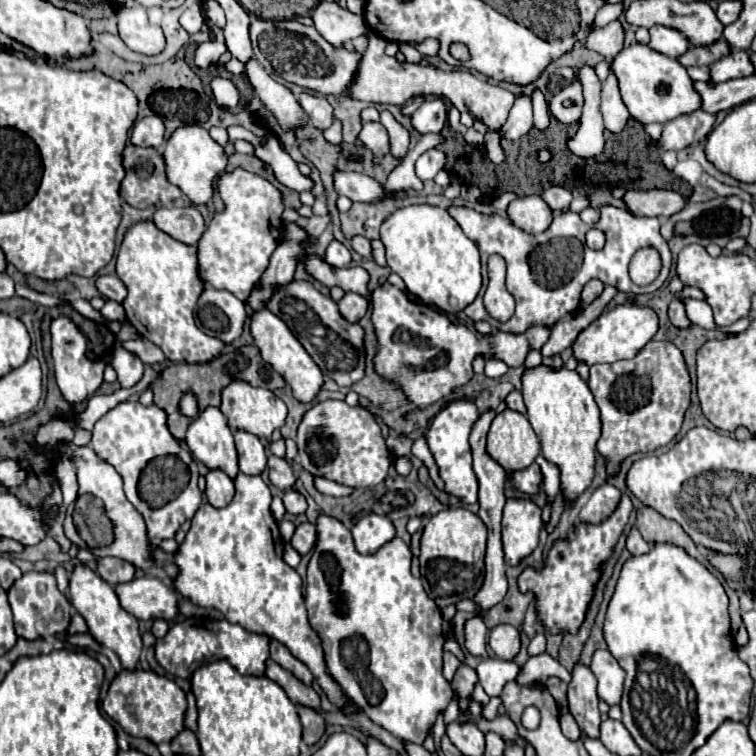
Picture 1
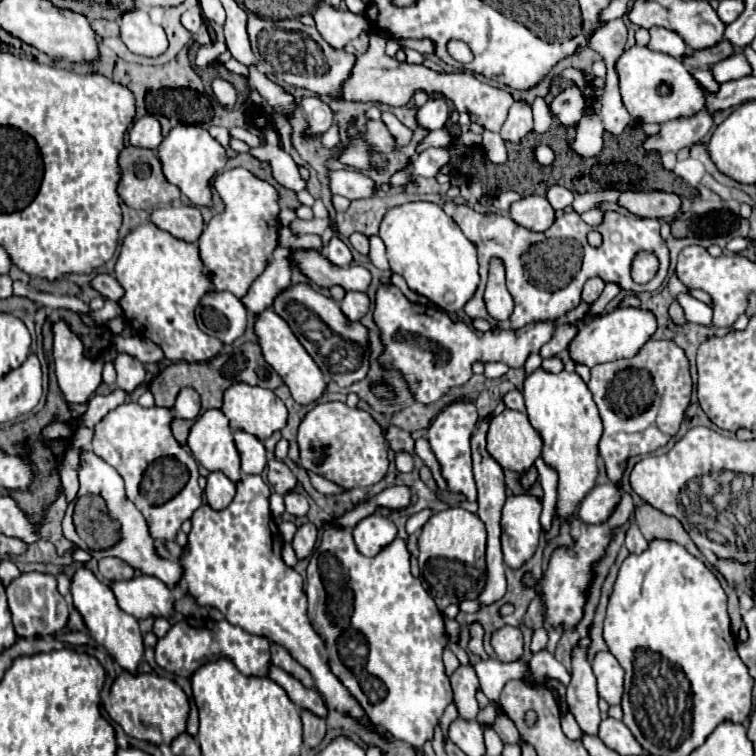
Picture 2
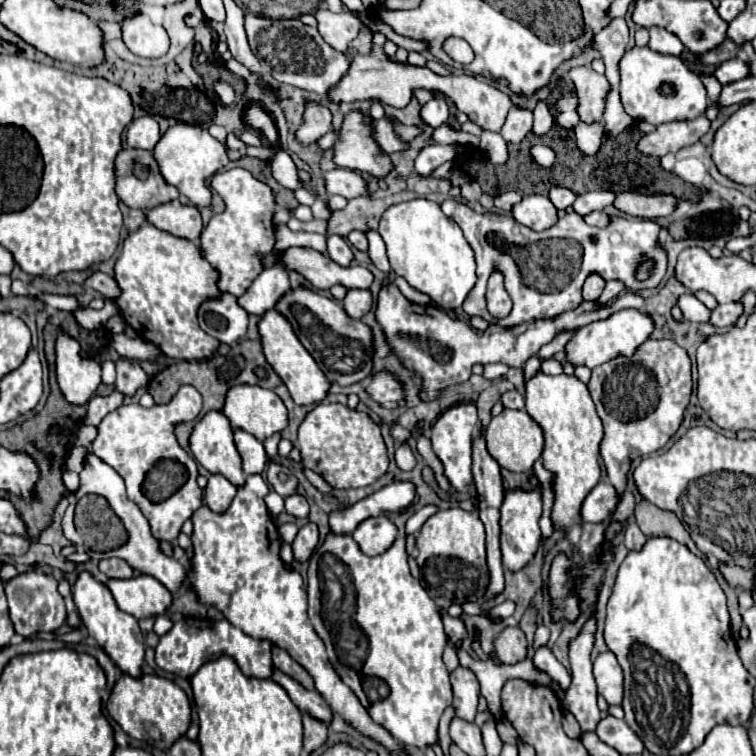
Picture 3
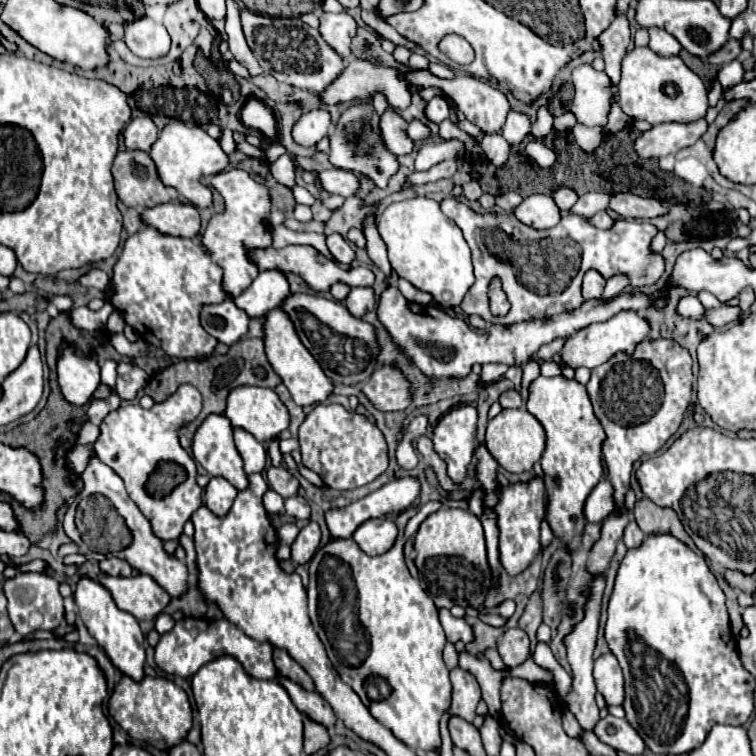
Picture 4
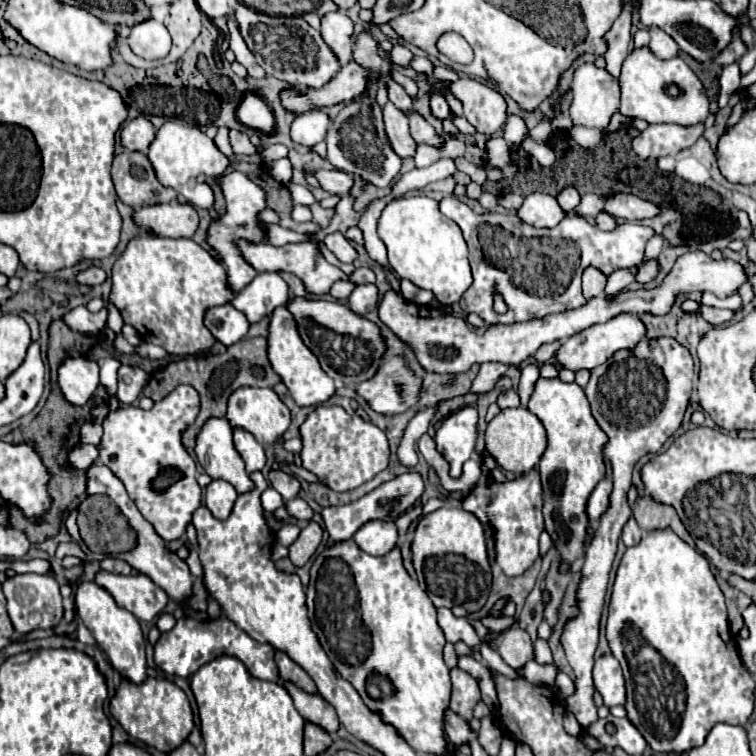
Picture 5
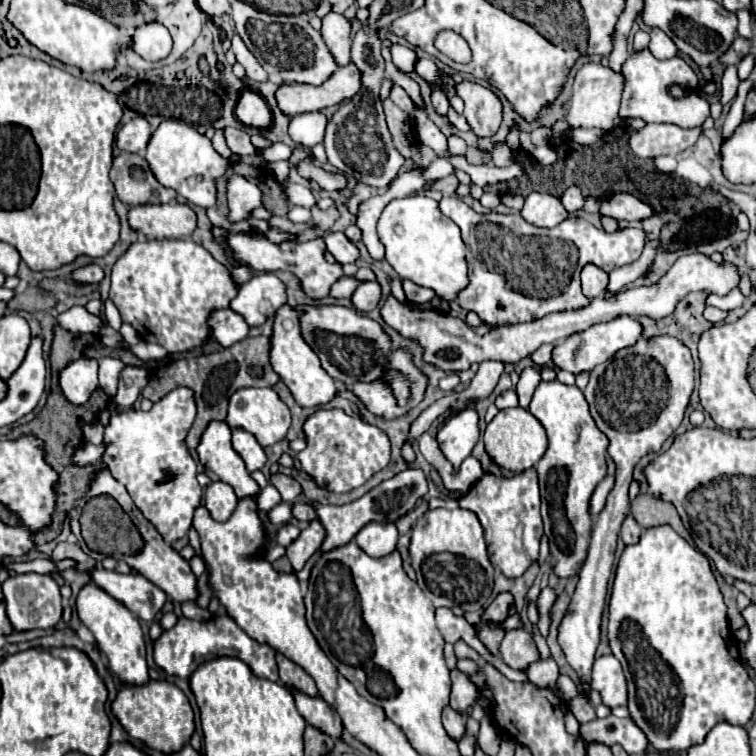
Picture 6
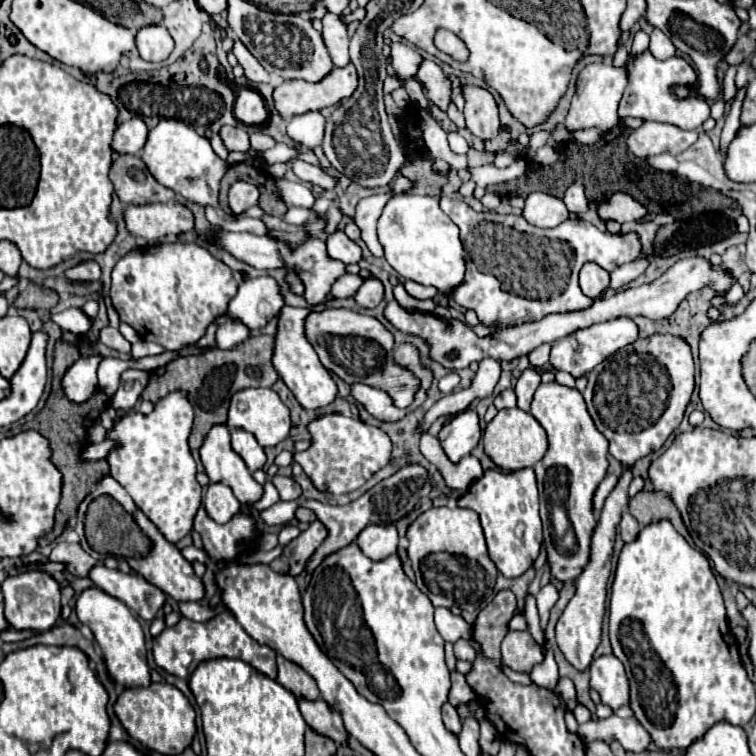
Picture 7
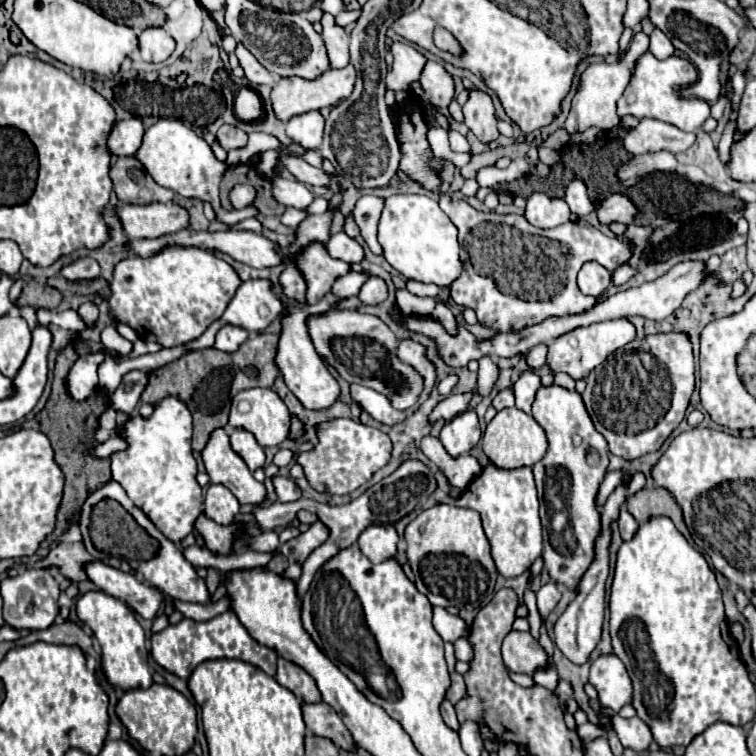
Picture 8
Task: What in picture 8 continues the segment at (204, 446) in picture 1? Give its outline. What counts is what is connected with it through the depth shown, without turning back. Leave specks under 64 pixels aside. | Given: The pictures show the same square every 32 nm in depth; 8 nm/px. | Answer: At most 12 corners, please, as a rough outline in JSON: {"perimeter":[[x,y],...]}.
{"perimeter":[[224,430],[202,452],[210,482],[240,504],[260,506],[266,486],[230,448]]}

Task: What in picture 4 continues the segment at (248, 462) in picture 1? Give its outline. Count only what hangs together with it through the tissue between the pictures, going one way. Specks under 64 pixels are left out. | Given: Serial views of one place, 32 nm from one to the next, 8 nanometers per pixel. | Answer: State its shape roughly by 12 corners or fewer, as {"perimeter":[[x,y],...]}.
{"perimeter":[[234,430],[246,474],[264,470],[266,450],[250,432]]}

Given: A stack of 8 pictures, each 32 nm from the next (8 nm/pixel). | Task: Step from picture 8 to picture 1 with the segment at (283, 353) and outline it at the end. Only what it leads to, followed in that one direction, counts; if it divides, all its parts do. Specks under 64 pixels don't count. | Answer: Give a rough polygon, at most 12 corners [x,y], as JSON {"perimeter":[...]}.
{"perimeter":[[268,308],[250,330],[262,358],[298,402],[324,384],[320,368]]}

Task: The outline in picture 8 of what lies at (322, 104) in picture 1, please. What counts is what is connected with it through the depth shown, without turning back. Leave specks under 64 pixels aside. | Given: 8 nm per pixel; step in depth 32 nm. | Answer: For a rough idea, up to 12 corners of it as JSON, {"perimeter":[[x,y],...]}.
{"perimeter":[[304,112],[286,122],[286,134],[304,150],[322,144],[324,118]]}

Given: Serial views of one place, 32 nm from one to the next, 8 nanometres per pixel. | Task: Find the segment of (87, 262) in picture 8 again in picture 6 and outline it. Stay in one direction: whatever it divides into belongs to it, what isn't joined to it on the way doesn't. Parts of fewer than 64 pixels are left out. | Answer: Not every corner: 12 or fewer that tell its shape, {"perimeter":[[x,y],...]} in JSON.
{"perimeter":[[98,264],[74,270],[70,276],[82,284],[98,284],[104,272]]}

